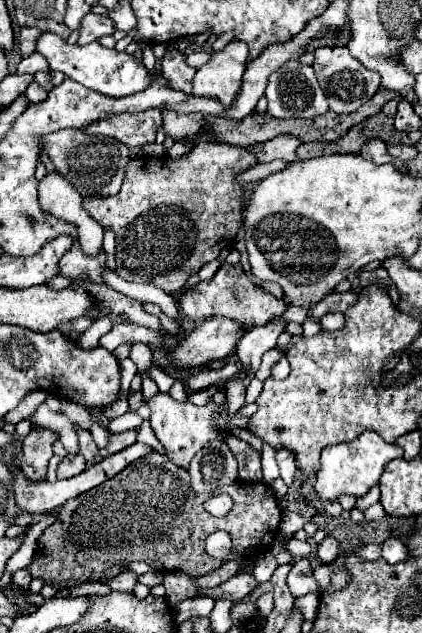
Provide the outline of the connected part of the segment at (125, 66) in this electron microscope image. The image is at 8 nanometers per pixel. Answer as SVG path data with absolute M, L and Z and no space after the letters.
M42 32L40 38L36 40L36 52L42 54L48 60L48 66L52 72L64 72L68 78L80 82L82 86L100 92L104 96L112 96L112 98L124 98L130 94L136 94L144 88L148 88L148 84L152 80L160 82L160 84L168 84L166 80L162 80L160 76L152 78L144 64L140 60L136 60L134 56L126 54L126 52L116 52L116 50L108 50L104 46L100 46L98 42L80 46L80 44L68 44L66 40L62 40L58 34L52 32Z

